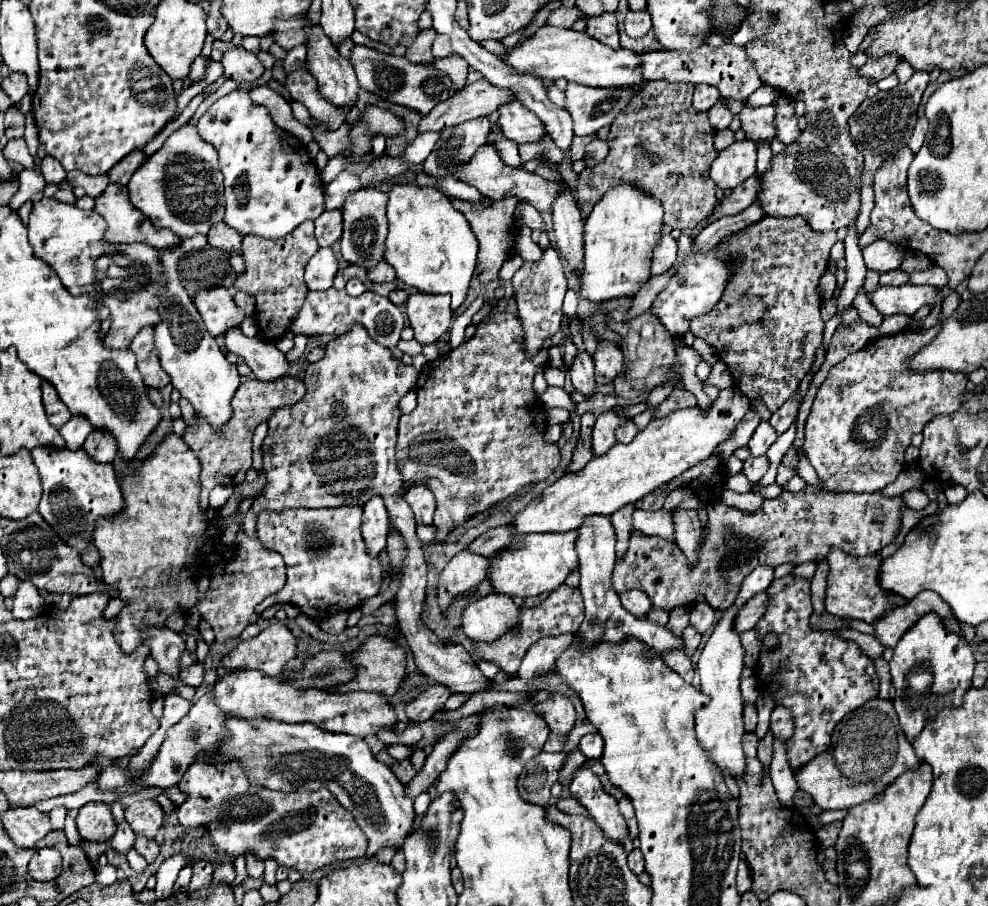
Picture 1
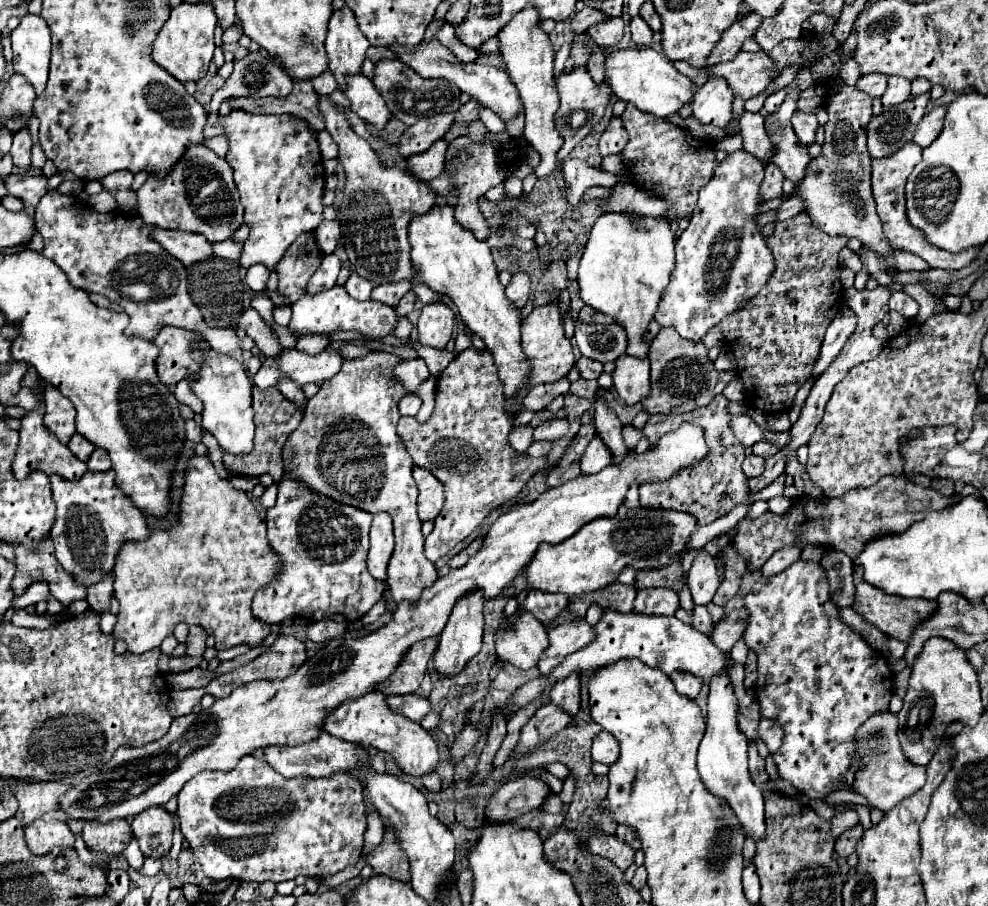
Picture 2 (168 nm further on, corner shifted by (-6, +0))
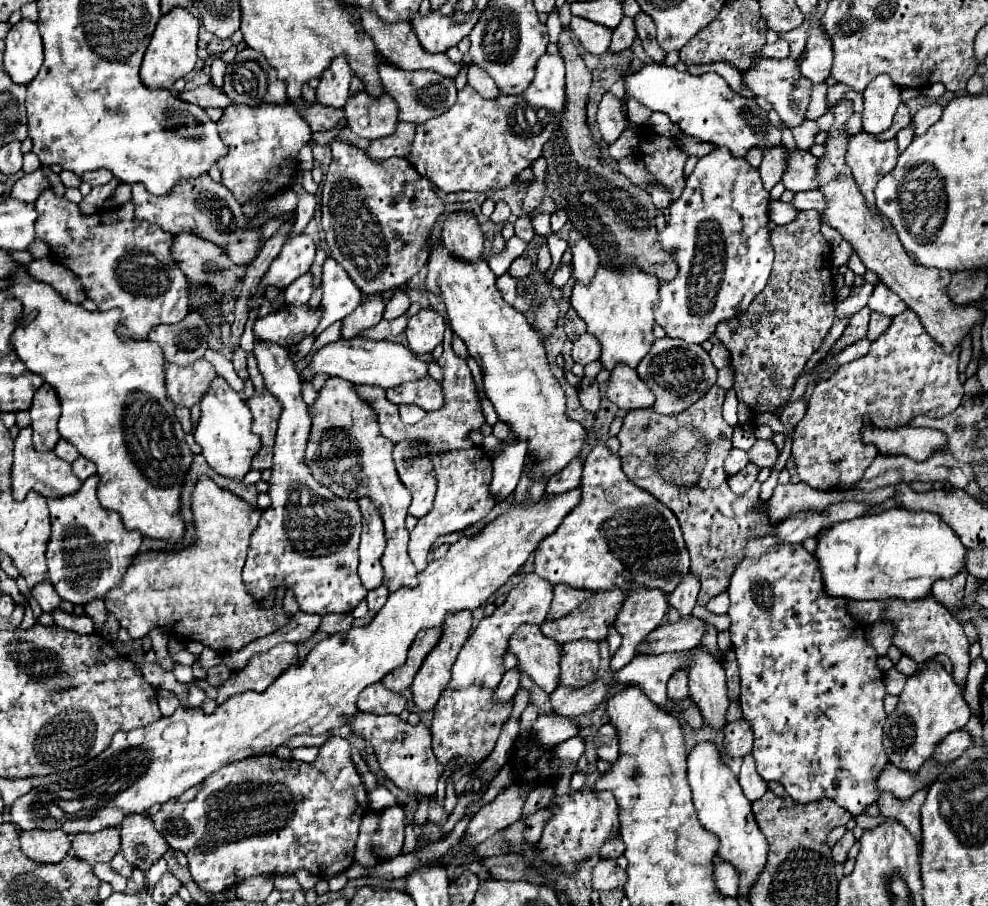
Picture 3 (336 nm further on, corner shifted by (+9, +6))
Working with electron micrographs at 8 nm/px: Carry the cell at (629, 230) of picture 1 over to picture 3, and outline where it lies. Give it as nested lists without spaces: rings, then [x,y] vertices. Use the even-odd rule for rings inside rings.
[[[599,267],[591,285],[581,285],[575,281],[571,307],[587,323],[587,333],[591,333],[601,345],[601,365],[613,371],[617,363],[637,367],[641,359],[651,351],[655,343],[653,327],[653,307],[657,305],[659,281],[655,275],[645,275],[641,269],[627,267],[625,271],[611,271]]]

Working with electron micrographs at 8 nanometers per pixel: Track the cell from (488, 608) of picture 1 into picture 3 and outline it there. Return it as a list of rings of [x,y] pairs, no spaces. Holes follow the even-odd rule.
[[[521,625],[509,641],[509,651],[515,653],[519,657],[519,667],[523,673],[527,673],[543,691],[553,693],[559,683],[557,679],[561,679],[561,669],[559,669],[559,661],[561,661],[561,645],[553,643],[553,639],[545,637],[539,629],[539,625]]]

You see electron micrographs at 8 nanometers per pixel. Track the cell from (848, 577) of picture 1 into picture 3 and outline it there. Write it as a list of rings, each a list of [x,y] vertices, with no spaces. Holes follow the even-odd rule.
[[[933,595],[917,601],[903,601],[903,599],[889,599],[887,613],[883,613],[883,619],[889,619],[895,625],[895,637],[893,645],[897,645],[907,657],[911,657],[917,663],[929,661],[939,653],[945,653],[953,663],[953,679],[955,683],[965,689],[967,683],[967,671],[969,671],[969,641],[963,633],[961,623],[941,605],[933,599]]]

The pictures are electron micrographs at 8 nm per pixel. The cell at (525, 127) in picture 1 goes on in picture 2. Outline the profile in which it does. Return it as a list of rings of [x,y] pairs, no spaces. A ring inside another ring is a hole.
[[[432,39],[430,43],[420,43],[412,49],[404,49],[400,45],[392,47],[396,51],[396,55],[400,57],[400,61],[404,61],[408,67],[416,69],[416,73],[420,73],[422,77],[442,77],[448,79],[452,83],[456,83],[464,93],[468,93],[470,97],[478,99],[482,105],[486,105],[488,109],[492,109],[504,123],[512,121],[514,117],[518,117],[520,113],[524,113],[524,105],[520,101],[518,89],[516,85],[512,85],[512,79],[508,77],[506,71],[490,67],[490,65],[480,65],[480,63],[462,63],[458,61],[438,39]]]

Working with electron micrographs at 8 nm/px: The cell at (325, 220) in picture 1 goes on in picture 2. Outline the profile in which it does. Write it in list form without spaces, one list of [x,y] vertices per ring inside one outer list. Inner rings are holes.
[[[338,219],[322,221],[322,223],[318,225],[318,229],[314,231],[314,235],[316,235],[316,241],[318,241],[320,251],[322,251],[324,255],[332,253],[332,251],[336,249],[338,241],[340,241],[340,235],[342,235],[342,231],[340,231],[340,221],[338,221]]]

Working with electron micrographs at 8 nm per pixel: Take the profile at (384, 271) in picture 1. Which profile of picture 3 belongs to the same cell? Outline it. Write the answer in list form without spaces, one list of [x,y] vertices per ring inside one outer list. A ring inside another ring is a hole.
[[[369,295],[367,301],[363,301],[351,315],[347,315],[343,321],[343,337],[345,339],[355,339],[363,331],[375,327],[383,319],[383,309],[385,303],[381,295]]]

